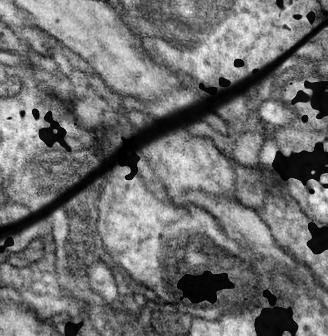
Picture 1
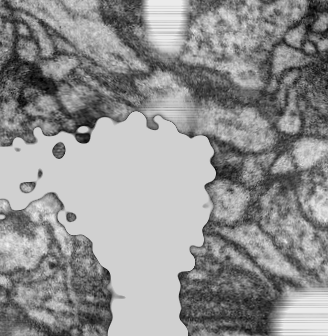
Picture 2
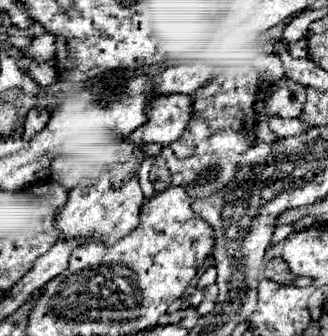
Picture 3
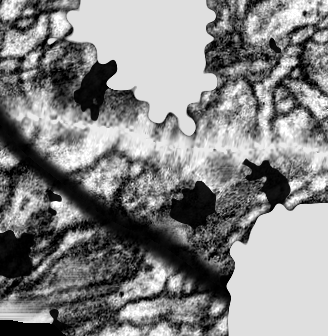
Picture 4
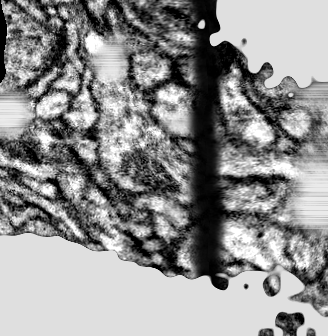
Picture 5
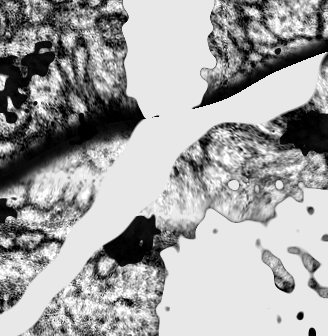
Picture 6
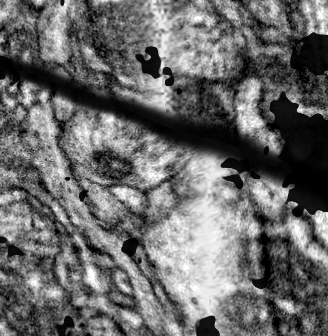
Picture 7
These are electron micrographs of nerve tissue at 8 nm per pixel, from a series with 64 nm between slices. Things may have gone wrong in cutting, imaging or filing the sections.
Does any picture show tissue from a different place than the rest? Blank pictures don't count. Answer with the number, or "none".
6

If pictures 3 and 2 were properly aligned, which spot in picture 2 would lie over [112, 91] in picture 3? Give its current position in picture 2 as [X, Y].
[216, 97]

